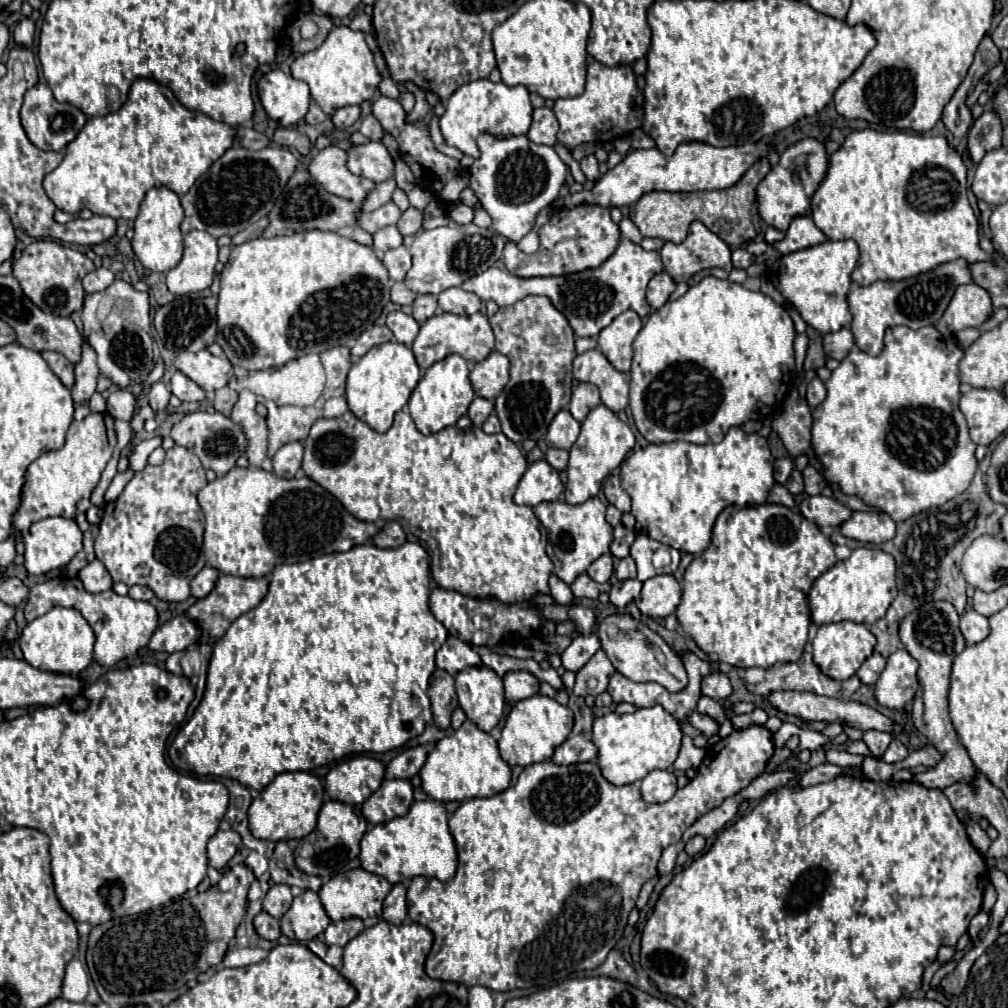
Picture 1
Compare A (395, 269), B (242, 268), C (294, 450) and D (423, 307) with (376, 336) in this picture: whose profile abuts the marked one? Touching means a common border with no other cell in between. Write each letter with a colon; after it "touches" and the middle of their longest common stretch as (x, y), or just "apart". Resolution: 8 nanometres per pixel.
A: apart
B: touches (361, 334)
C: apart
D: apart

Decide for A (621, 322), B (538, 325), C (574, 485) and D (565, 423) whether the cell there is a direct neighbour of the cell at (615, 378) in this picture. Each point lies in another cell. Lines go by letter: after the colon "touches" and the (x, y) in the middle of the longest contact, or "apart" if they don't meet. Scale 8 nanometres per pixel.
A: touches (611, 363)
B: touches (572, 365)
C: touches (608, 407)
D: apart

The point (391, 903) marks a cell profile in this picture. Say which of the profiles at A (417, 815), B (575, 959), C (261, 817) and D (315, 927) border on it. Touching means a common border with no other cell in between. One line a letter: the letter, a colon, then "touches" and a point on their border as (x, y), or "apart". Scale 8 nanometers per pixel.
A: touches (401, 883)
B: touches (407, 904)
C: apart
D: apart

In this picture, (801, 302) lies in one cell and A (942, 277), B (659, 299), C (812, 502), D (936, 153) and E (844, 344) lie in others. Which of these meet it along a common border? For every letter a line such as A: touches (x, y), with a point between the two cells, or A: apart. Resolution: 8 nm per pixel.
A: touches (848, 305)
B: apart
C: apart
D: touches (858, 250)
E: touches (836, 331)

